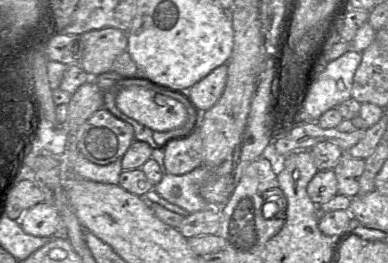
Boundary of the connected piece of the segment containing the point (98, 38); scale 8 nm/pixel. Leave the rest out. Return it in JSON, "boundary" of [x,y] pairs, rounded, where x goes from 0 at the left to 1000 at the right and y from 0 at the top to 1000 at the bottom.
{"boundary":[[[302,106],[235,114],[206,133],[214,202],[201,247],[235,293],[286,270],[294,228],[327,190],[327,122]]]}

